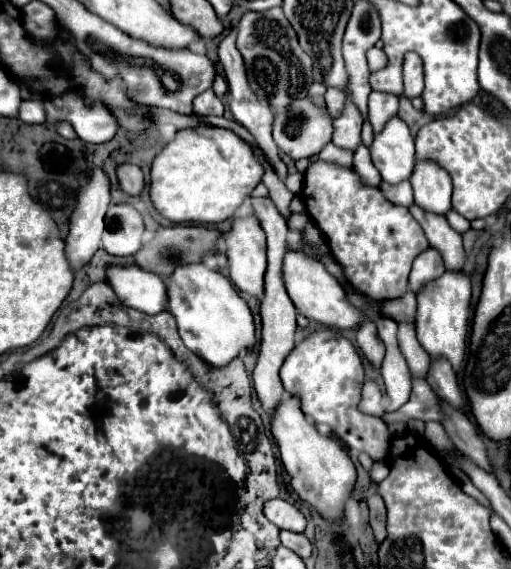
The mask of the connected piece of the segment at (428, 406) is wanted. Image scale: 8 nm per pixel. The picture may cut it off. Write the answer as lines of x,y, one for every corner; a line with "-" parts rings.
412,377
412,393
408,403
402,405
396,413
384,415
384,421
410,421
410,419
422,419
422,421
442,419
436,393
430,389
430,385
424,379
416,377

